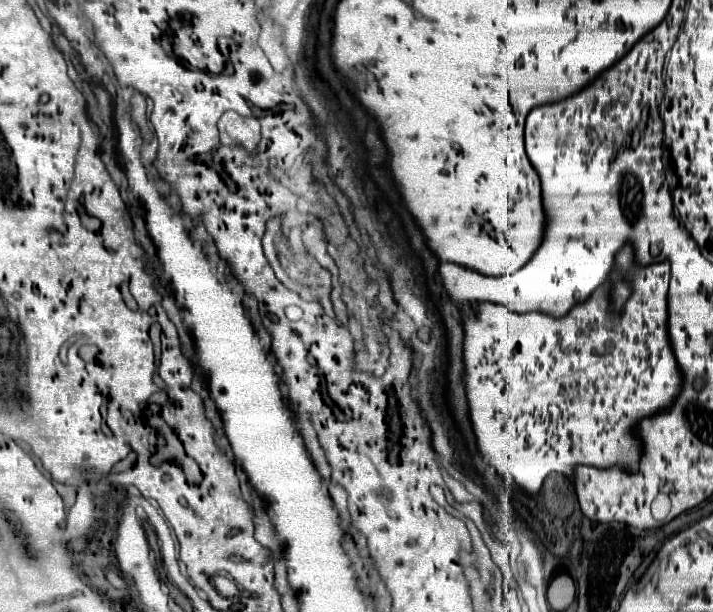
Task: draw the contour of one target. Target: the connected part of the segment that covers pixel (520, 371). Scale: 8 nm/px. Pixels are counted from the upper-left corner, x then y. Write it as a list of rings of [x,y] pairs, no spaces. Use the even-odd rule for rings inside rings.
[[[625,245],[615,259],[617,265],[621,265],[619,273],[633,285],[633,295],[623,311],[623,327],[614,327],[617,318],[607,318],[607,287],[599,287],[585,303],[571,309],[569,315],[563,317],[563,323],[541,313],[509,313],[501,305],[491,303],[479,305],[475,317],[463,317],[465,385],[477,447],[495,469],[513,477],[529,493],[537,493],[545,477],[553,471],[571,479],[575,465],[591,465],[597,469],[619,465],[627,471],[637,471],[641,441],[633,435],[631,427],[635,427],[641,417],[671,405],[675,393],[679,393],[681,373],[667,341],[669,265],[641,267],[627,261],[625,255],[633,255],[629,245]]]

